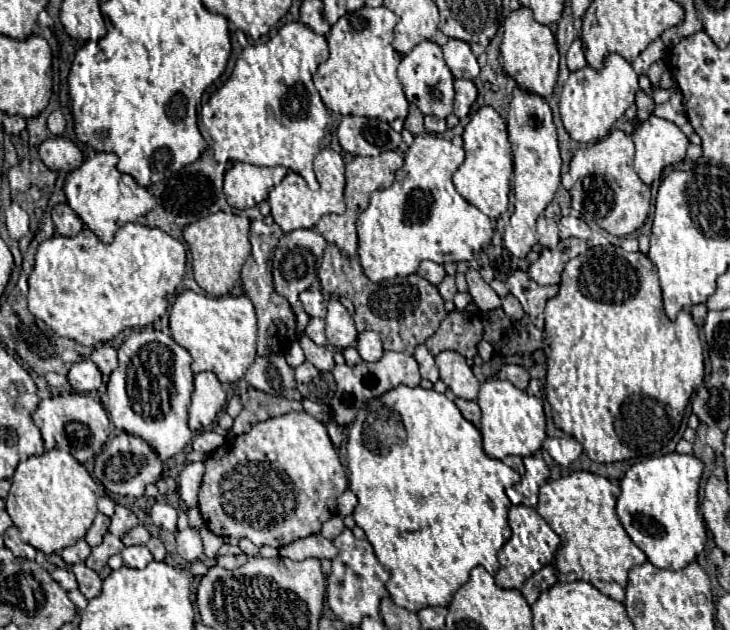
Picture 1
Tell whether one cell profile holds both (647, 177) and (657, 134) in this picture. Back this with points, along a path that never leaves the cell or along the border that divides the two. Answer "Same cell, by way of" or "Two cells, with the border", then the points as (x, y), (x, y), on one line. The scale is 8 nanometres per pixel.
Same cell, by way of (656, 156)

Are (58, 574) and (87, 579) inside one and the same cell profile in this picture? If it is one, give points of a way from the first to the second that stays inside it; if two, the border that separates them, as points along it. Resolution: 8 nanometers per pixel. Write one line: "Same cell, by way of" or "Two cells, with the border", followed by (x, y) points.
Two cells, with the border (68, 566), (69, 569), (72, 570), (74, 576), (76, 577), (76, 580), (78, 581), (78, 589)

